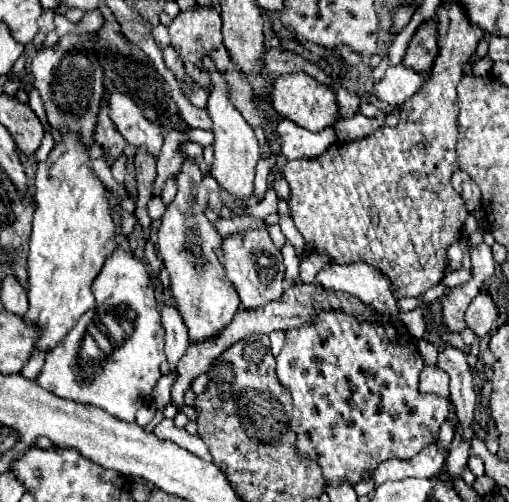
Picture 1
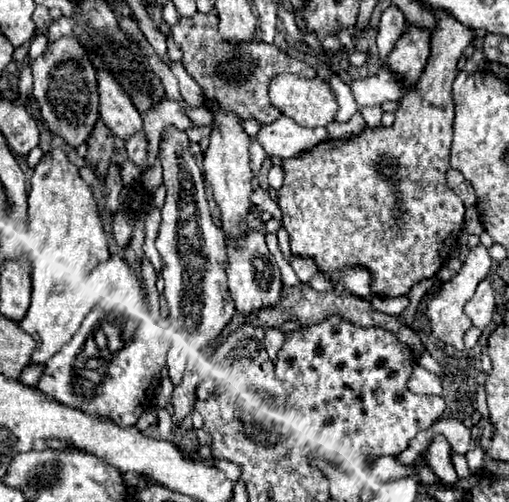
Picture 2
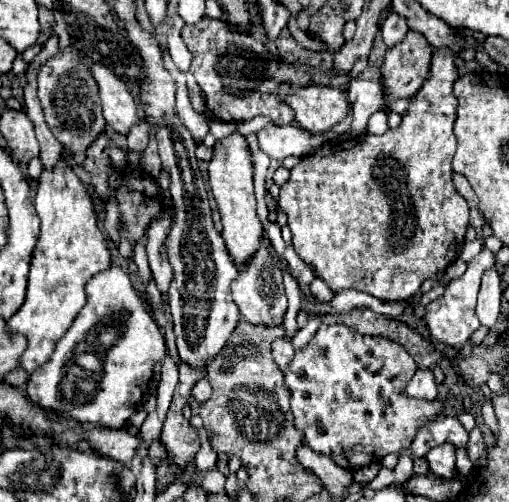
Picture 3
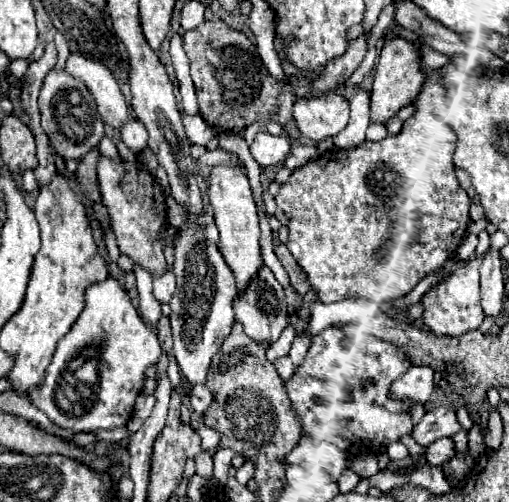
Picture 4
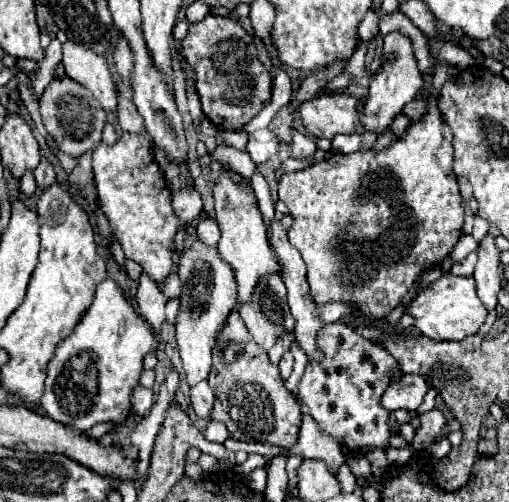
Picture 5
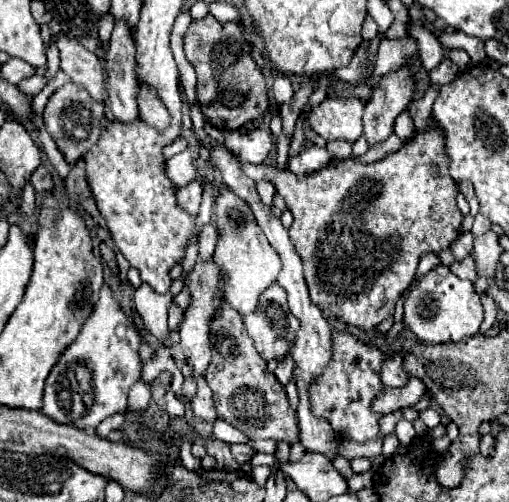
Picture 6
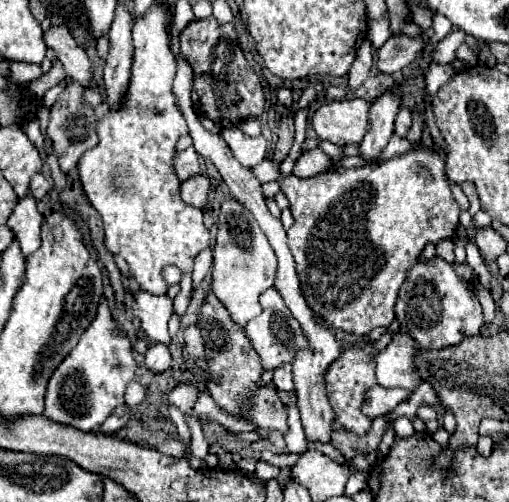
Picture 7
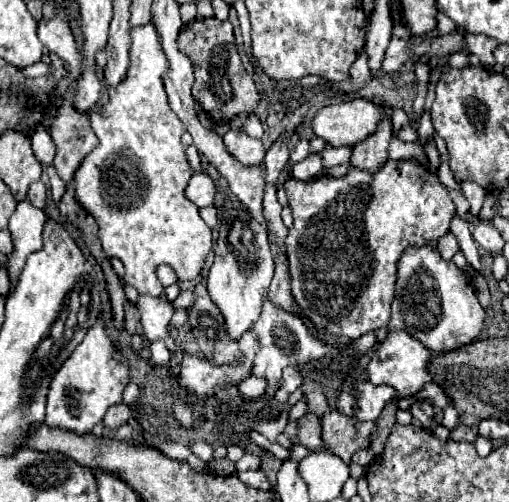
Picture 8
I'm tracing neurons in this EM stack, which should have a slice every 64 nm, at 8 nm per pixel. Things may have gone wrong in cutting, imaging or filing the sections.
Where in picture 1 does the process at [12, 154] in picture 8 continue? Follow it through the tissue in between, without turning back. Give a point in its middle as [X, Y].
[17, 117]

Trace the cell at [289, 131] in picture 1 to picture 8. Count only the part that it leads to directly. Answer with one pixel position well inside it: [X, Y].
[248, 152]

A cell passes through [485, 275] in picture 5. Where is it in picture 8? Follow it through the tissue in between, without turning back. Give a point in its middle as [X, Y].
[492, 241]

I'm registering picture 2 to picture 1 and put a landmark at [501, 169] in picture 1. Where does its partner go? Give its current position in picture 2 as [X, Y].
[497, 166]

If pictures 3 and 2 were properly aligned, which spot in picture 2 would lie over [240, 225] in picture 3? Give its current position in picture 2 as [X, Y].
[236, 222]

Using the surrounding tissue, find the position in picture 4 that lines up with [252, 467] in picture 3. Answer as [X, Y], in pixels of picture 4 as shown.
[250, 472]

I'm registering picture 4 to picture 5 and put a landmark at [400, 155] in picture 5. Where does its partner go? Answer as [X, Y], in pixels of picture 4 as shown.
[399, 160]

